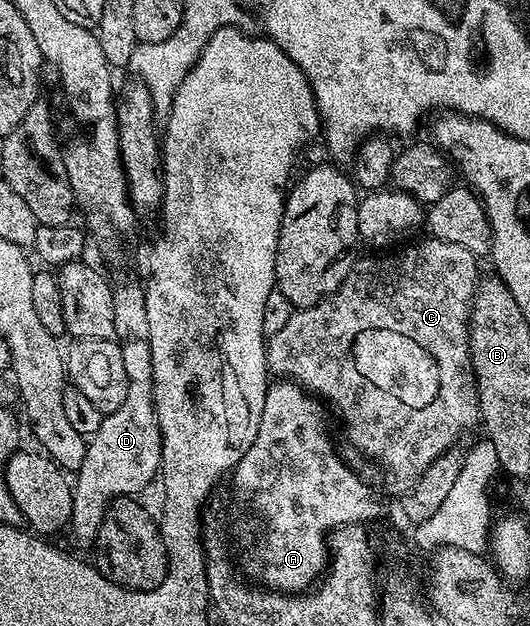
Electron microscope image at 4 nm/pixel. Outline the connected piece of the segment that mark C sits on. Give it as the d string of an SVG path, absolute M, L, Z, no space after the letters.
M426 237L423 243L416 242L411 242L393 253L379 254L382 255L379 259L355 258L348 277L344 277L344 281L330 296L321 299L314 307L299 307L290 313L287 323L282 325L279 332L269 336L266 345L266 365L271 376L282 381L293 380L311 395L325 400L332 411L334 406L335 413L342 418L342 427L346 430L346 443L350 446L341 448L340 451L346 464L371 487L398 497L405 496L420 481L424 471L444 452L451 450L457 444L454 442L465 431L472 430L480 423L478 386L470 356L470 305L474 302L474 292L477 291L480 282L479 256L464 249L464 245L456 245L452 241Z

